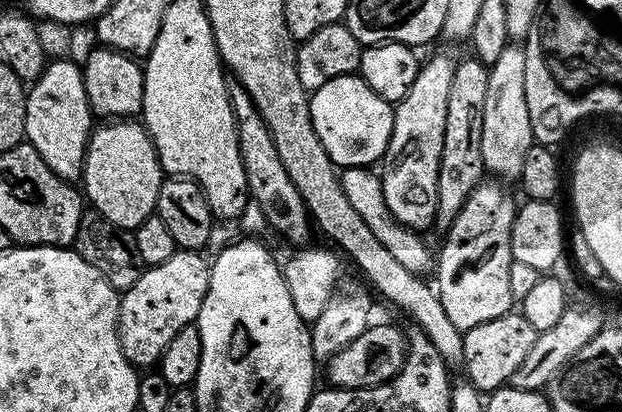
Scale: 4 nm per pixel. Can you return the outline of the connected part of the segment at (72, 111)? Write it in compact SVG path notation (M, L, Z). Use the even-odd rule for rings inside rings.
M66 57L63 59L55 59L45 64L45 71L40 77L32 80L31 86L27 91L27 129L25 130L25 138L27 142L35 149L35 153L39 153L39 157L43 157L43 161L47 161L47 165L52 169L55 174L61 179L67 179L70 181L77 181L82 178L83 164L85 162L85 148L89 146L89 136L95 126L95 116L92 111L89 110L89 102L87 101L87 93L83 89L83 73L80 66L75 62L72 63L72 58Z

